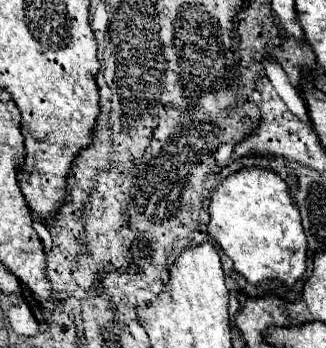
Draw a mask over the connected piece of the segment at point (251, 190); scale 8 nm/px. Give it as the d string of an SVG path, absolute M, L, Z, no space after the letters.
M260 167L238 169L236 173L228 175L214 191L208 211L210 211L210 223L208 223L210 237L234 261L234 269L240 275L244 275L252 285L260 283L262 279L280 279L290 287L306 271L306 235L300 223L300 213L294 197L288 191L286 181L278 173Z

